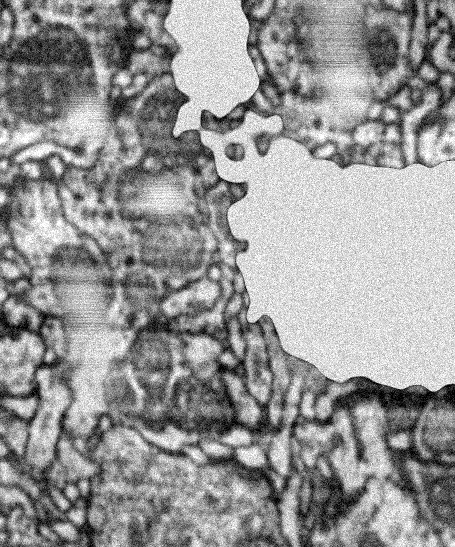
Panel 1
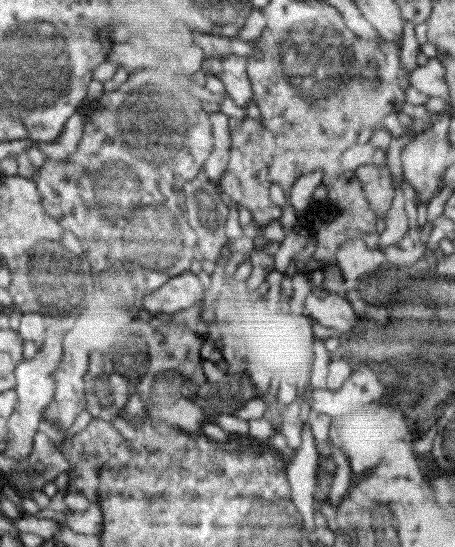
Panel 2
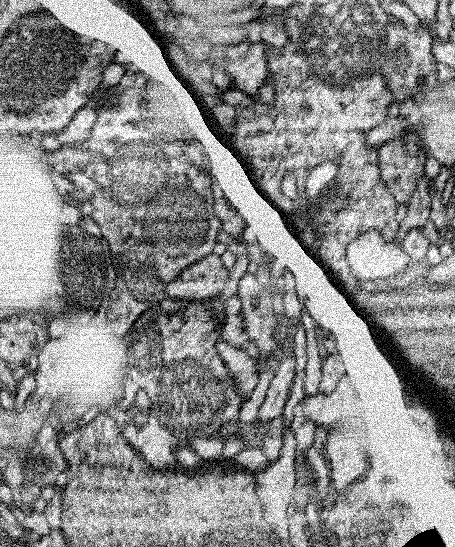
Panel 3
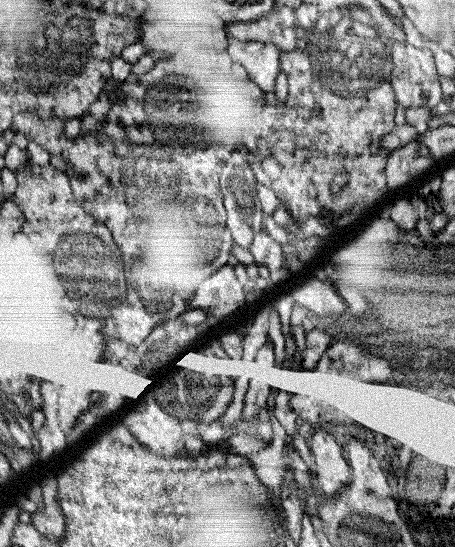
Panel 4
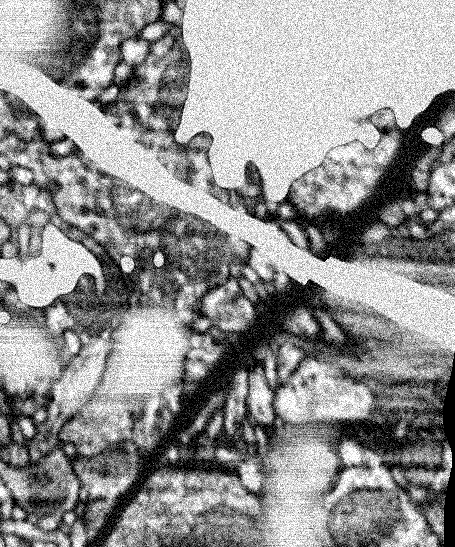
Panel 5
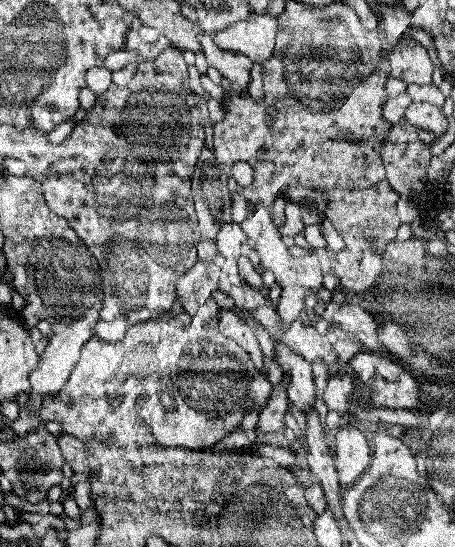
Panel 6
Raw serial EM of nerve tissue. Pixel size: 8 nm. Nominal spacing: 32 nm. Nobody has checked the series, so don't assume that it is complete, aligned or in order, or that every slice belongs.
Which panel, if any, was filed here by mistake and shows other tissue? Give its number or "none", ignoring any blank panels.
none

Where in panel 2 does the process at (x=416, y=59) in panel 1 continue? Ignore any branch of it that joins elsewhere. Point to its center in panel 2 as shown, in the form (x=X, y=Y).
(x=410, y=48)

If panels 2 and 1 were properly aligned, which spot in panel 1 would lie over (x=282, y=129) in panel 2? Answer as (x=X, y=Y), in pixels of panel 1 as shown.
(x=294, y=103)

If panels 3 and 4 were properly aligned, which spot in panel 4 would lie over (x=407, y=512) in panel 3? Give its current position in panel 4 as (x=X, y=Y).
(x=388, y=537)

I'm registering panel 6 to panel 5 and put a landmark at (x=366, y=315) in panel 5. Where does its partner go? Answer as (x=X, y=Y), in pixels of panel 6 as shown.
(x=416, y=305)

